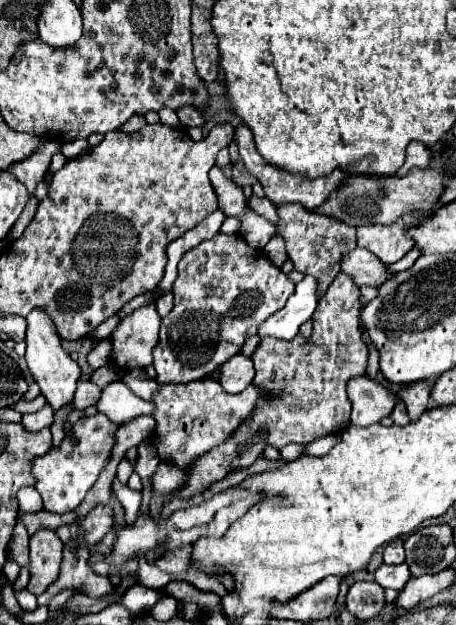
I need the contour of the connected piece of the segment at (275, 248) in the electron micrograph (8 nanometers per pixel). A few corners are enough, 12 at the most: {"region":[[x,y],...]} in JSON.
{"region":[[281,234],[267,242],[265,254],[275,266],[287,258]]}

